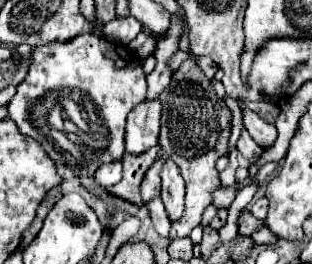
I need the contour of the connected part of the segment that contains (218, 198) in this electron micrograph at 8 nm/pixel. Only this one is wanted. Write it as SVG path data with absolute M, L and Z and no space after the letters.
M219 186L213 194L213 206L215 208L231 208L231 204L233 204L233 200L235 200L235 190L231 188L231 186Z

